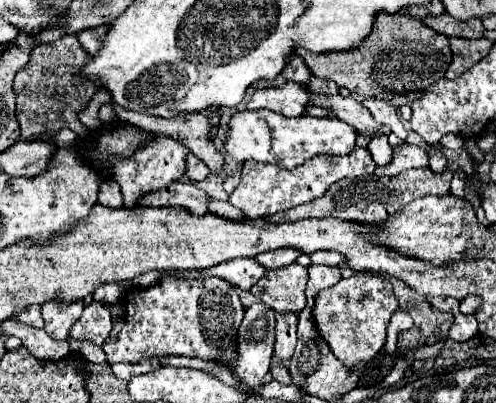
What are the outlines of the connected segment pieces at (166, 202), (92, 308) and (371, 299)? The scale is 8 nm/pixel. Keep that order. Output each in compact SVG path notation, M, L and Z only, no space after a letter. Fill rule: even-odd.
M174 182L174 186L168 186L166 190L148 194L140 204L144 204L144 206L184 206L193 214L200 216L208 210L206 198L208 198L208 194L204 190L198 190L192 184Z
M92 302L84 308L84 314L80 322L74 324L72 338L76 340L92 340L98 346L104 344L108 338L108 332L112 328L112 314L110 308L104 302Z
M352 274L314 296L312 320L332 354L340 362L346 362L346 368L354 368L358 362L370 362L384 348L386 328L396 308L398 300L392 294L392 284L384 276Z

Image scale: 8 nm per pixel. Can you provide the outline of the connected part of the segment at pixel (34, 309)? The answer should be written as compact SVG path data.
M28 306L26 310L18 312L18 314L14 316L14 320L22 322L22 324L30 324L30 326L34 326L34 328L42 328L42 326L44 326L42 316L40 316L40 306Z

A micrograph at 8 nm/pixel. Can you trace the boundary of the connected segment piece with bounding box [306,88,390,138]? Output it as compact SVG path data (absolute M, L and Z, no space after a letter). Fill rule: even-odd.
M306 88L306 92L310 96L310 104L330 110L332 116L336 116L342 122L358 128L358 132L368 134L370 138L374 138L376 134L390 134L390 128L376 124L372 114L368 112L368 108L358 104L352 96L346 98L342 94L334 94L334 96L332 94L316 94L316 92L312 92L308 88Z

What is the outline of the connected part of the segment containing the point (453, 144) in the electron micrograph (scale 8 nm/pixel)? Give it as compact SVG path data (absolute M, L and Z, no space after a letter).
M446 134L446 136L440 140L440 146L450 148L450 150L458 150L458 148L464 146L464 138L458 136L458 134Z

